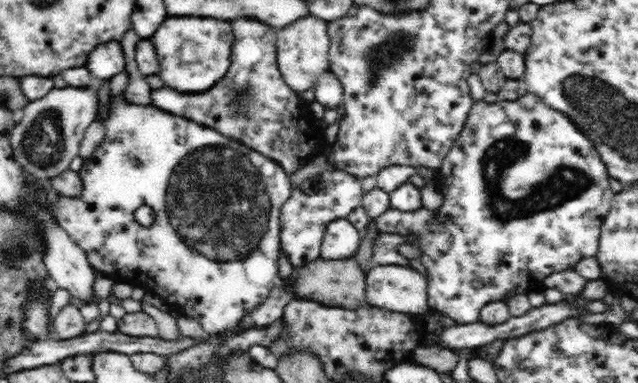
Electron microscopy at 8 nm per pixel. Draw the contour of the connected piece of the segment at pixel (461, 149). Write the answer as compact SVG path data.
M529 92L514 101L507 100L502 96L493 104L487 104L483 99L474 101L470 114L467 115L466 123L463 124L460 138L454 142L454 146L442 160L441 166L435 170L434 184L443 195L443 203L438 208L439 214L432 215L430 210L423 206L415 213L391 207L375 219L375 224L381 233L389 232L389 234L399 234L408 238L411 236L411 240L408 239L407 244L416 246L420 250L419 258L425 268L428 280L428 304L431 310L450 317L458 325L476 323L480 316L480 310L487 304L497 301L505 303L505 300L513 294L527 294L533 289L539 288L541 282L548 276L571 270L579 260L596 256L600 228L609 212L615 193L609 188L610 178L607 174L606 164L603 164L601 156L594 148L593 141L575 126L565 113L548 108L542 99Z

